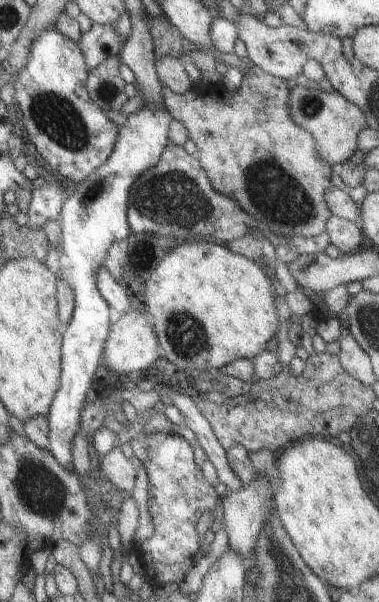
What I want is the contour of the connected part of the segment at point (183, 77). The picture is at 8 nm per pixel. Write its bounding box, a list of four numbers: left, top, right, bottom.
[158,55,195,94]

